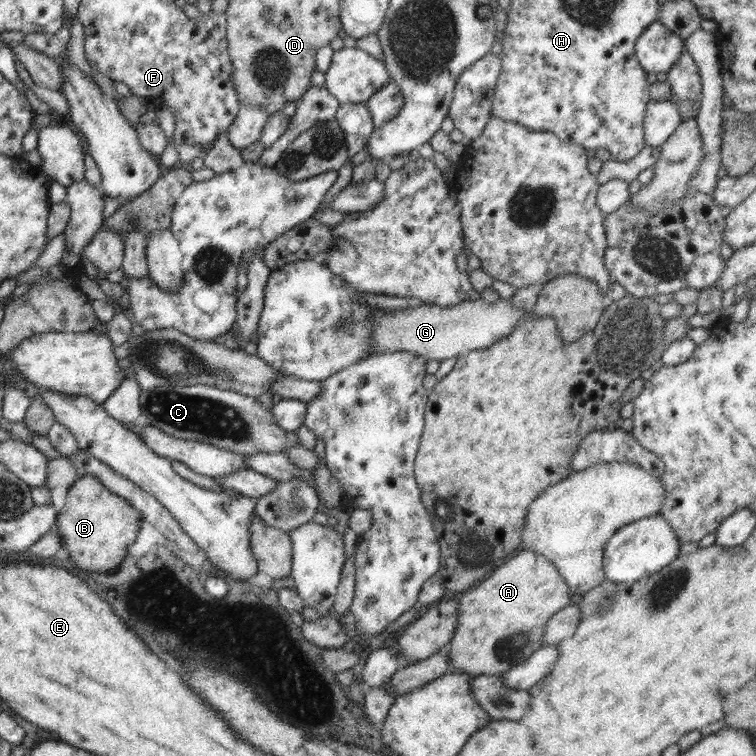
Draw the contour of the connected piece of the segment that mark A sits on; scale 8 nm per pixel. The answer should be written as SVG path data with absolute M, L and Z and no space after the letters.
M520 549L513 555L510 560L507 560L502 566L495 568L489 577L486 577L479 585L476 585L474 589L467 590L464 596L458 600L459 617L456 627L456 632L453 634L451 641L447 646L449 661L451 662L450 672L458 672L470 675L471 677L477 677L478 675L502 675L506 671L510 670L514 665L520 664L526 660L535 650L538 650L543 645L543 638L547 620L550 617L565 608L567 605L571 605L575 599L570 596L569 586L565 583L562 575L558 572L558 569L537 552L529 551L528 549Z

